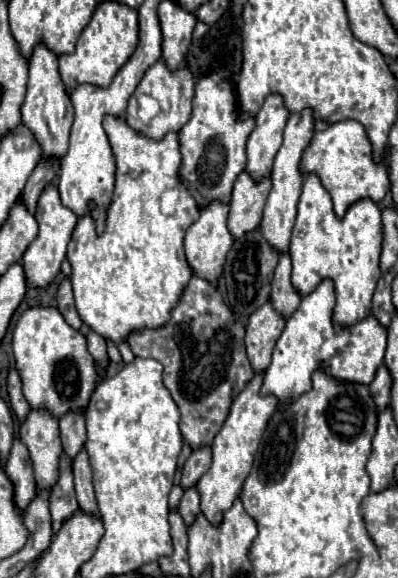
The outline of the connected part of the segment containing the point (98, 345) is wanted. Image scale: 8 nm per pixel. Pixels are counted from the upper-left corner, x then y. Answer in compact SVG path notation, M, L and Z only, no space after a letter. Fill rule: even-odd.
M91 328L87 330L87 336L85 338L87 338L89 352L97 360L97 364L99 366L107 366L109 364L109 358L107 358L107 350L105 350L105 340L97 332L93 332Z

